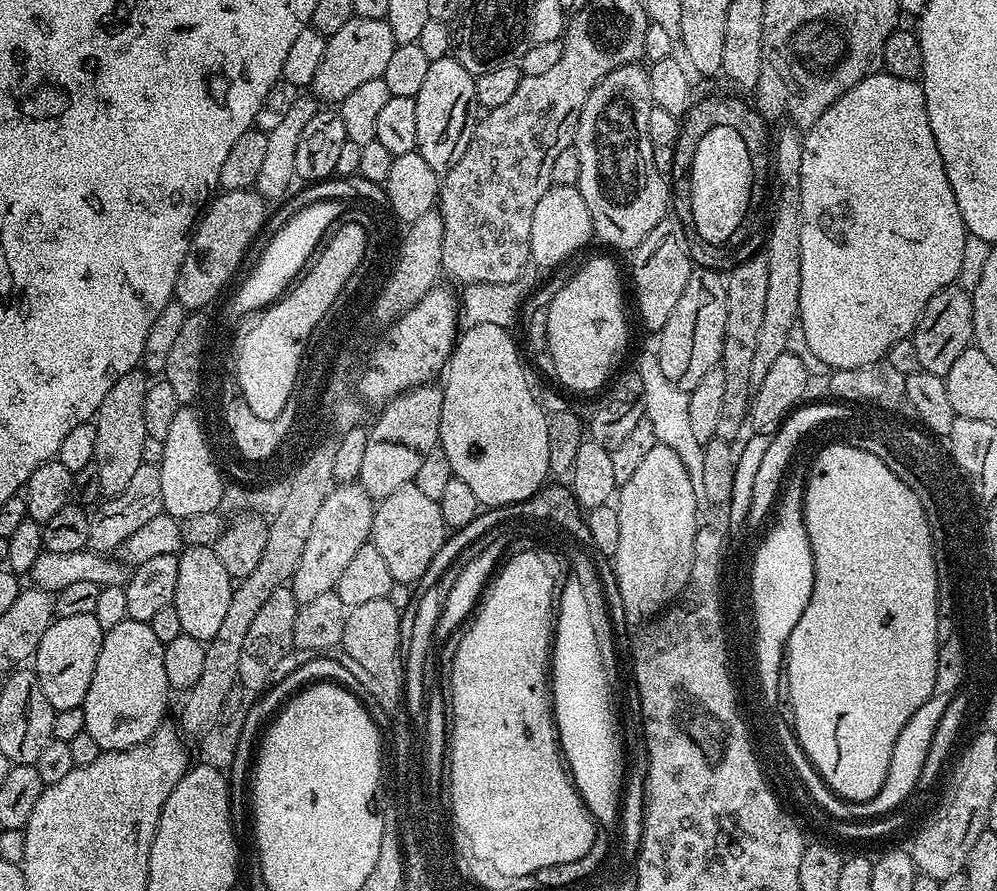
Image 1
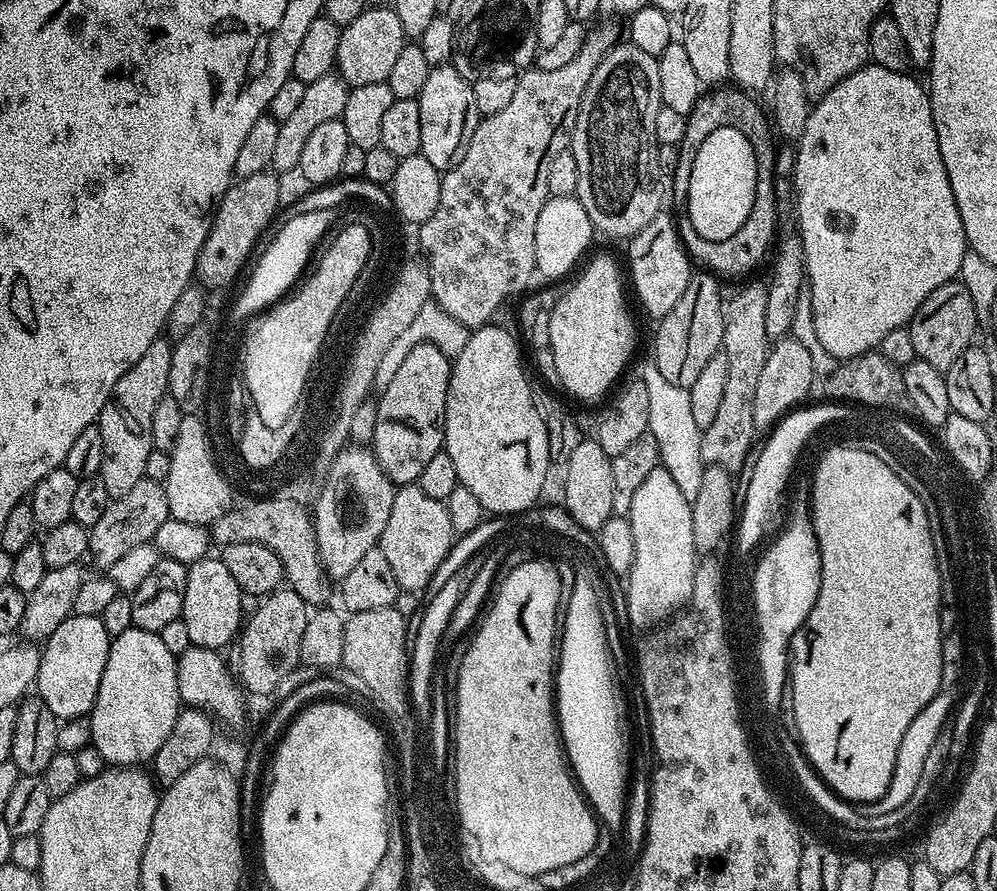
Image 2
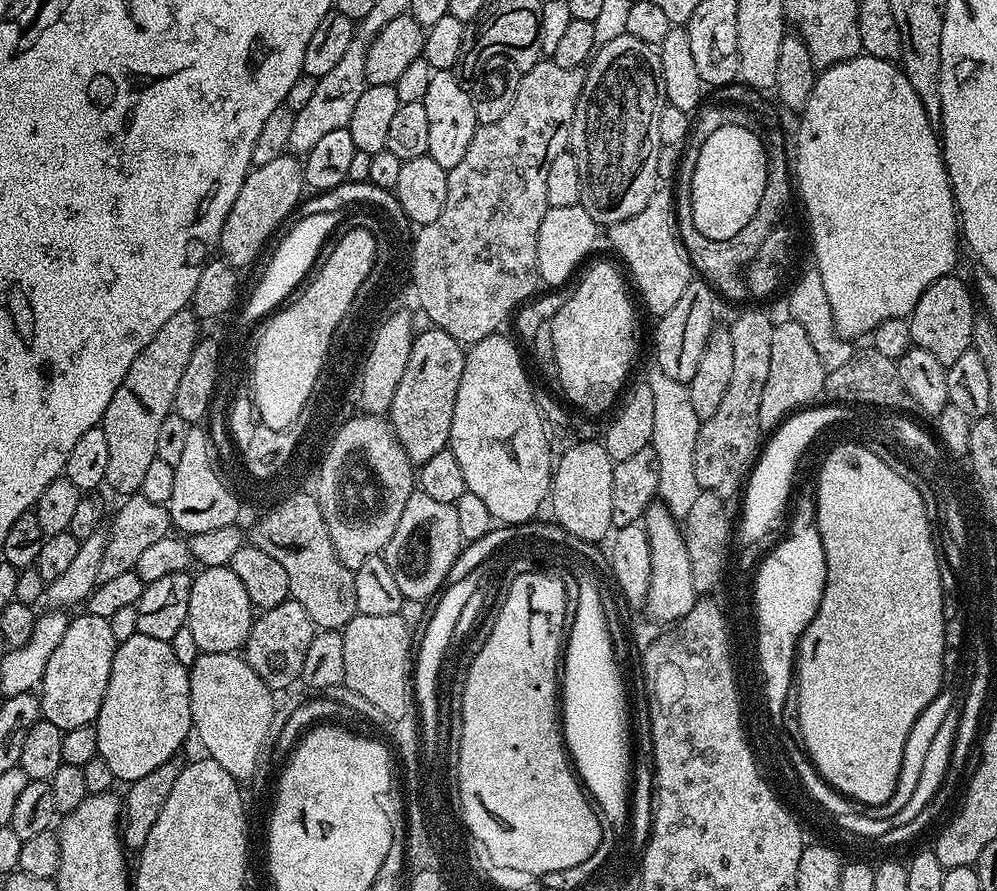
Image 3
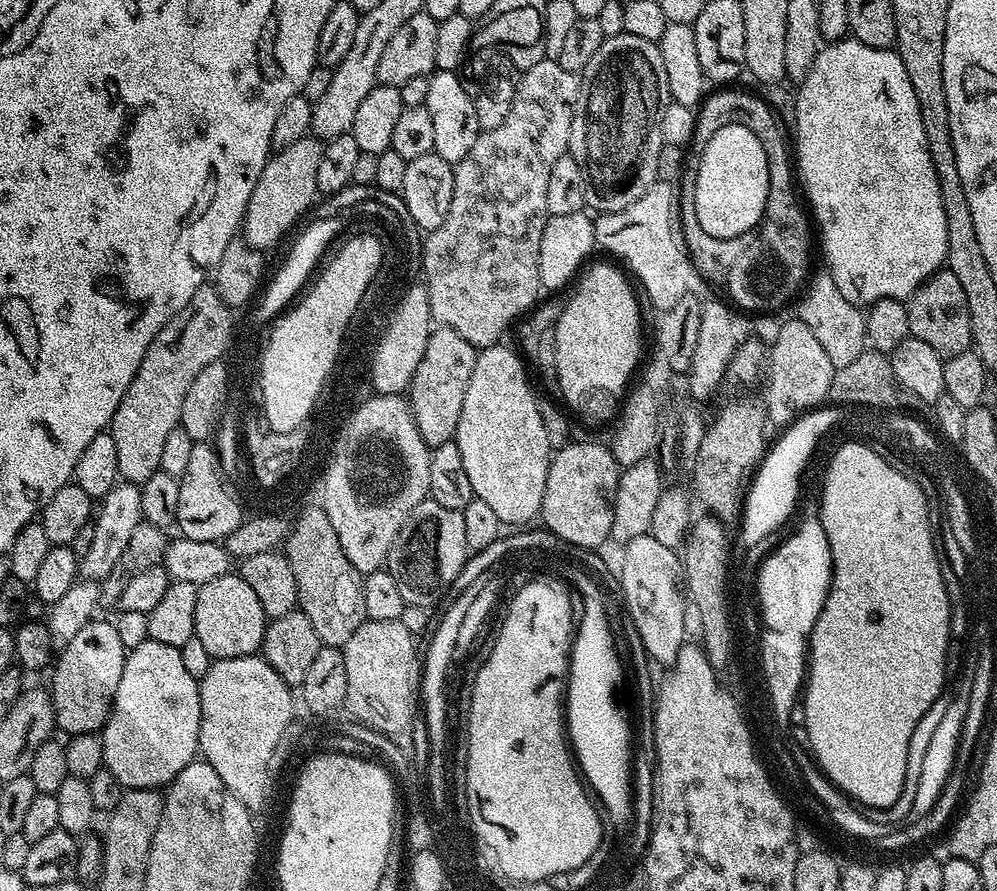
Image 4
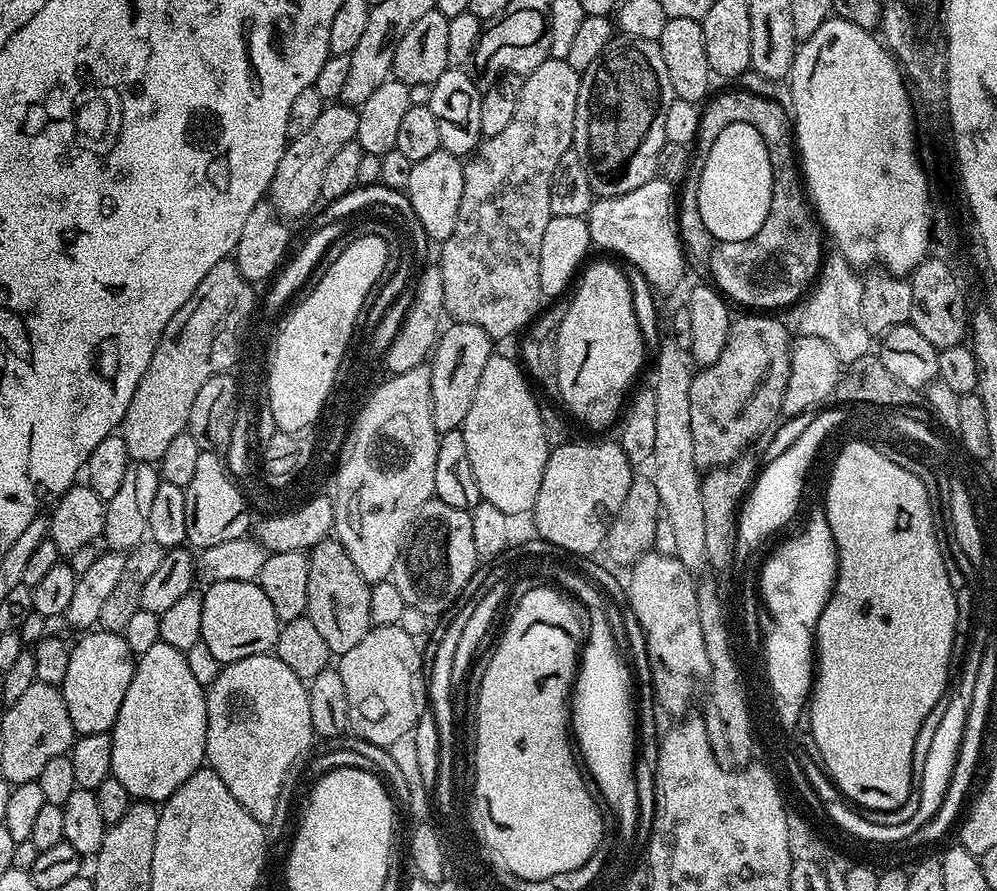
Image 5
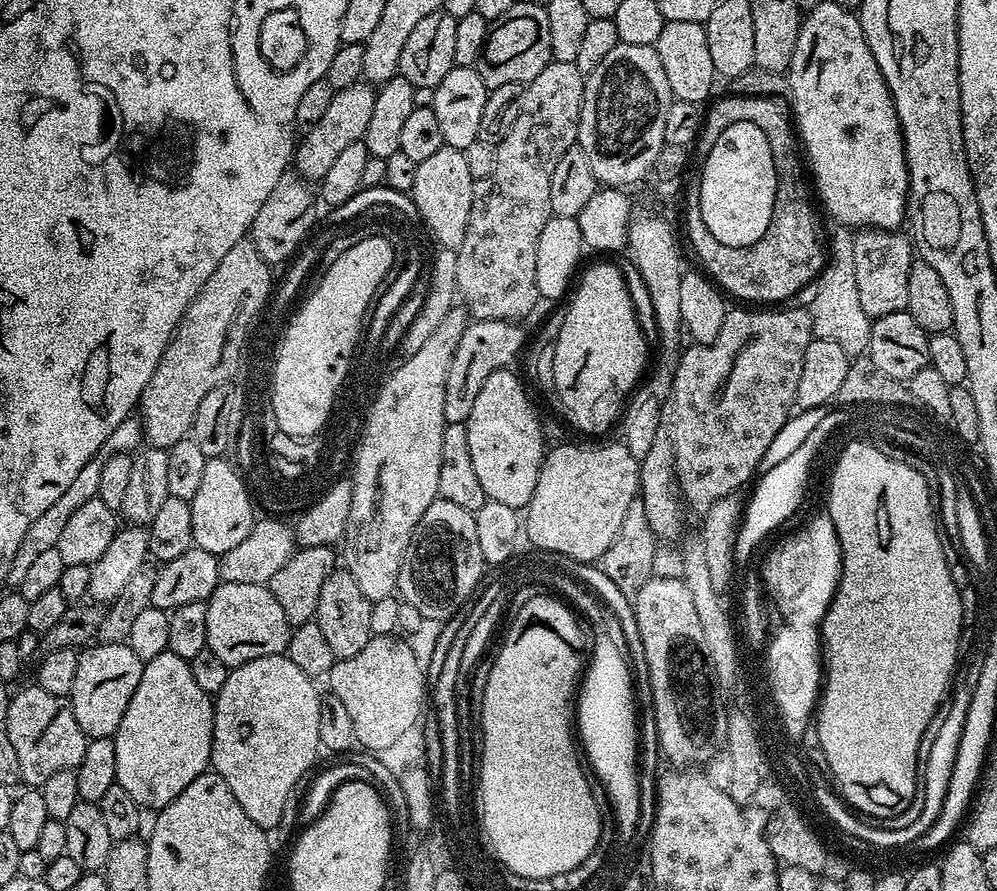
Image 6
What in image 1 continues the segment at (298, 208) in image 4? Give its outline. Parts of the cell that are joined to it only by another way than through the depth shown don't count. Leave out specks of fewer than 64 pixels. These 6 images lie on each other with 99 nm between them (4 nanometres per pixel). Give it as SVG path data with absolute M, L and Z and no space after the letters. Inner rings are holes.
M252 188L221 191L207 205L188 241L188 253L176 279L175 303L186 310L207 309L204 300L216 300L225 291L223 288L233 283L238 262L242 262L246 246L250 246L254 237L261 235L265 219L266 201L259 192Z

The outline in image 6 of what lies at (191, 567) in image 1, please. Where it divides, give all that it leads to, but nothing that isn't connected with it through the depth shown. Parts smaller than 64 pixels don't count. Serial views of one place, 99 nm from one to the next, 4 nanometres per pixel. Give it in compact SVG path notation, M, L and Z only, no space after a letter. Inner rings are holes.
M221 582L214 590L212 597L206 601L206 638L208 648L222 658L229 666L245 664L254 658L266 658L267 656L279 656L287 653L288 643L292 637L292 628L289 625L286 614L282 614L282 606L278 606L278 598L269 588L262 584L247 584L246 582Z

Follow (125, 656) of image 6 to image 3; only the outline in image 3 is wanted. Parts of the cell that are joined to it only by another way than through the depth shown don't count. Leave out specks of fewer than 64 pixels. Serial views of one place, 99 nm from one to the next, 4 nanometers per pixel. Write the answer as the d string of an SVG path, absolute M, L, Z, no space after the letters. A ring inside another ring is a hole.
M73 615L66 626L66 634L62 634L62 642L58 642L50 662L46 662L46 674L40 679L41 717L58 726L63 733L78 726L95 725L106 698L117 643L108 617Z

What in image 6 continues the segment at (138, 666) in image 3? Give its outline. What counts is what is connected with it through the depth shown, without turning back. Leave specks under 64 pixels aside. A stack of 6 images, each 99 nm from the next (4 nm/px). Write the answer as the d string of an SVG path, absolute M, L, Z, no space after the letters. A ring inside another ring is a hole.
M173 652L158 654L158 658L144 661L142 678L138 678L138 690L134 690L134 698L130 698L130 706L126 706L126 714L122 714L122 726L118 726L116 735L116 783L134 798L141 809L159 810L164 808L194 778L209 771L212 759L212 710L213 697L194 682L191 663Z

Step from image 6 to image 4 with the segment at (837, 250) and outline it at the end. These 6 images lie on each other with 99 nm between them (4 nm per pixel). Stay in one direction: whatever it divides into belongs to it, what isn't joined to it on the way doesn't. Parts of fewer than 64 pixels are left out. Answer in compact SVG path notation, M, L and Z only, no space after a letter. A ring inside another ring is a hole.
M821 270L815 276L816 273L811 277L806 291L799 297L800 305L797 306L794 316L810 326L810 331L818 338L822 350L826 350L826 355L830 357L833 368L838 369L854 362L858 354L866 351L868 336L865 313L857 305L842 298L831 272Z

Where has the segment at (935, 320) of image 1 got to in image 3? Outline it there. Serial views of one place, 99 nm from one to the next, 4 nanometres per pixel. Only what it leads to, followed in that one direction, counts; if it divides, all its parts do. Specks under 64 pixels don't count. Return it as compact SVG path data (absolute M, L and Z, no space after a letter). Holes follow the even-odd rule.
M956 274L938 278L938 282L930 285L922 298L918 298L911 316L907 317L913 345L922 350L930 350L930 354L934 354L934 358L938 358L938 362L945 366L958 362L958 357L969 352L972 347L972 331L978 308L972 305L973 289L969 285L968 288Z

